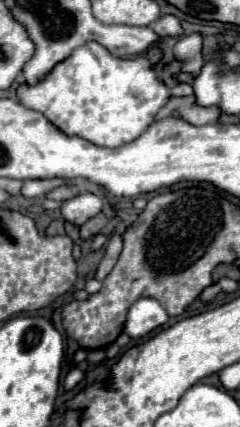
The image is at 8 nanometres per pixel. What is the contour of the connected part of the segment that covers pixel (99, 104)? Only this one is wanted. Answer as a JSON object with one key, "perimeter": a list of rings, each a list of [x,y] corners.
{"perimeter":[[[86,42],[66,60],[58,62],[44,80],[34,86],[20,82],[18,98],[26,108],[46,114],[46,118],[62,126],[66,134],[78,134],[96,146],[118,148],[136,140],[170,100],[168,86],[154,70],[160,60],[162,50],[158,46],[134,58],[118,58],[98,42]]]}

